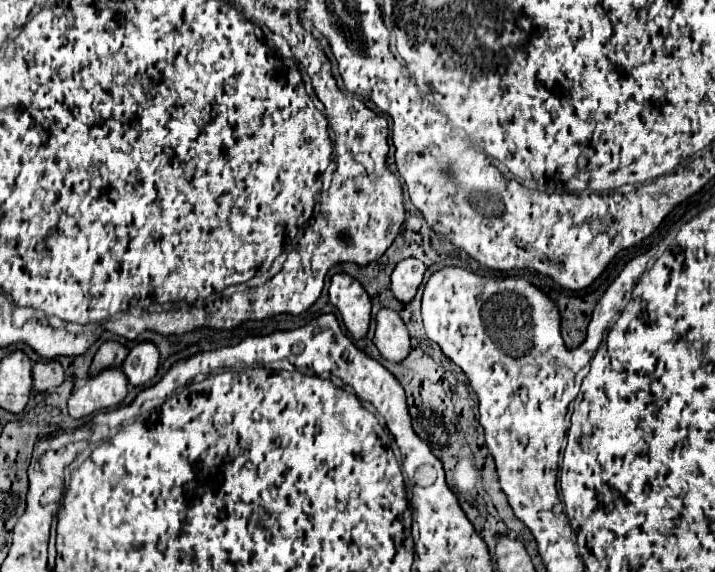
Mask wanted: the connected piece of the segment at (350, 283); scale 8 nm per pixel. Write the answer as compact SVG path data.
M335 274L329 286L329 300L341 312L351 336L355 340L365 338L371 324L371 300L363 286L349 274Z

